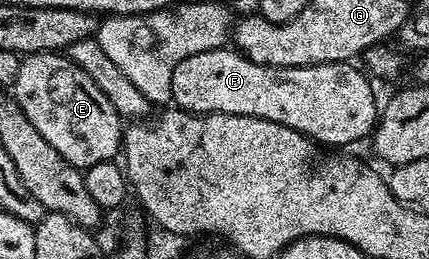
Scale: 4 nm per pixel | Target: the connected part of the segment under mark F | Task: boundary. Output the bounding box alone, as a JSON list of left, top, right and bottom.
[171,48,378,146]

